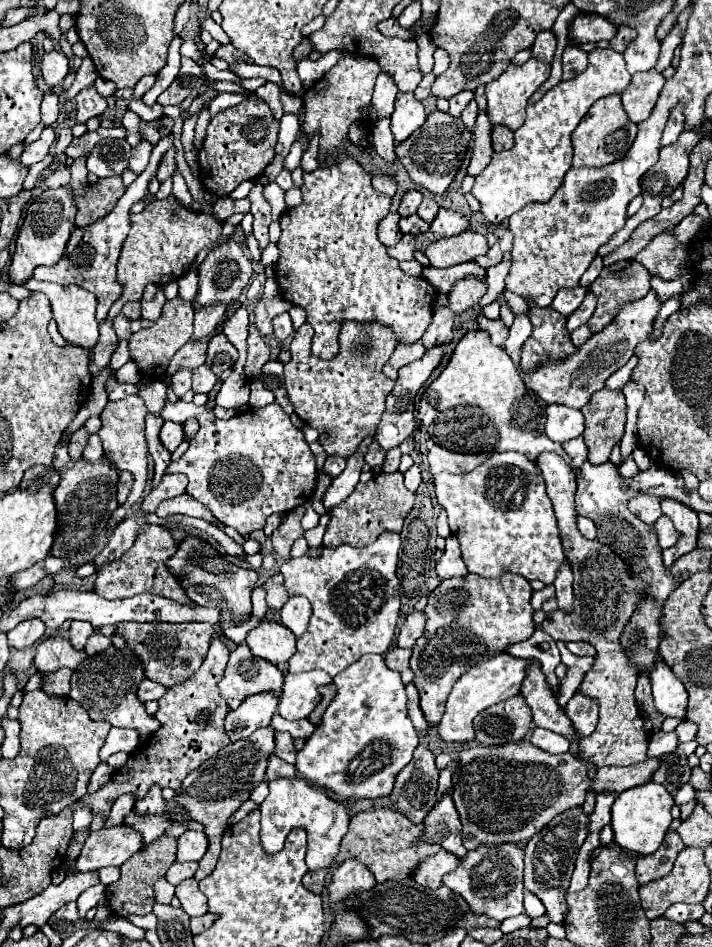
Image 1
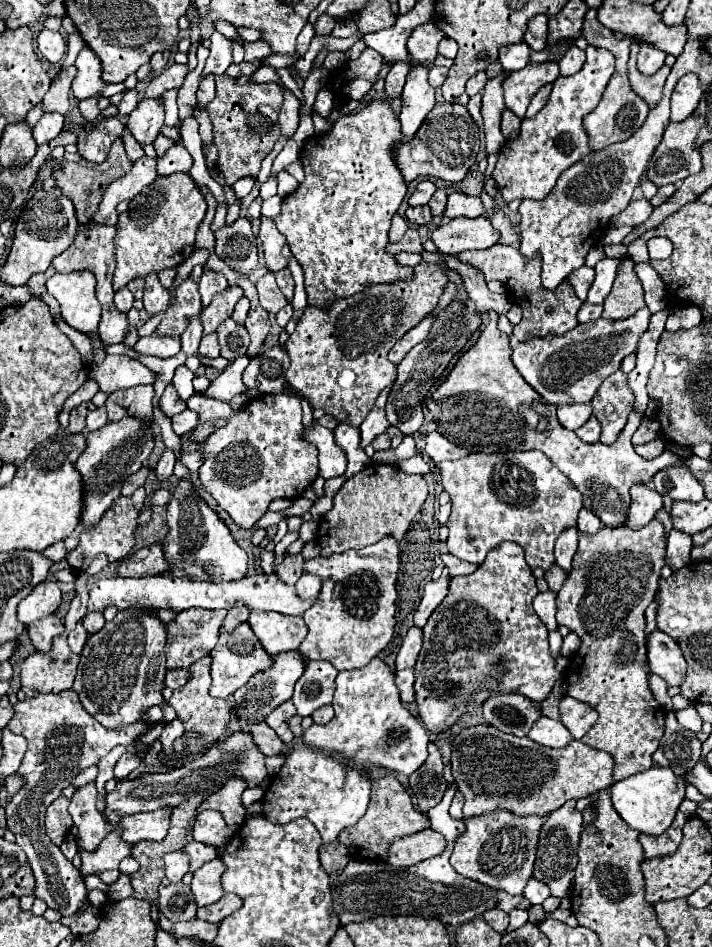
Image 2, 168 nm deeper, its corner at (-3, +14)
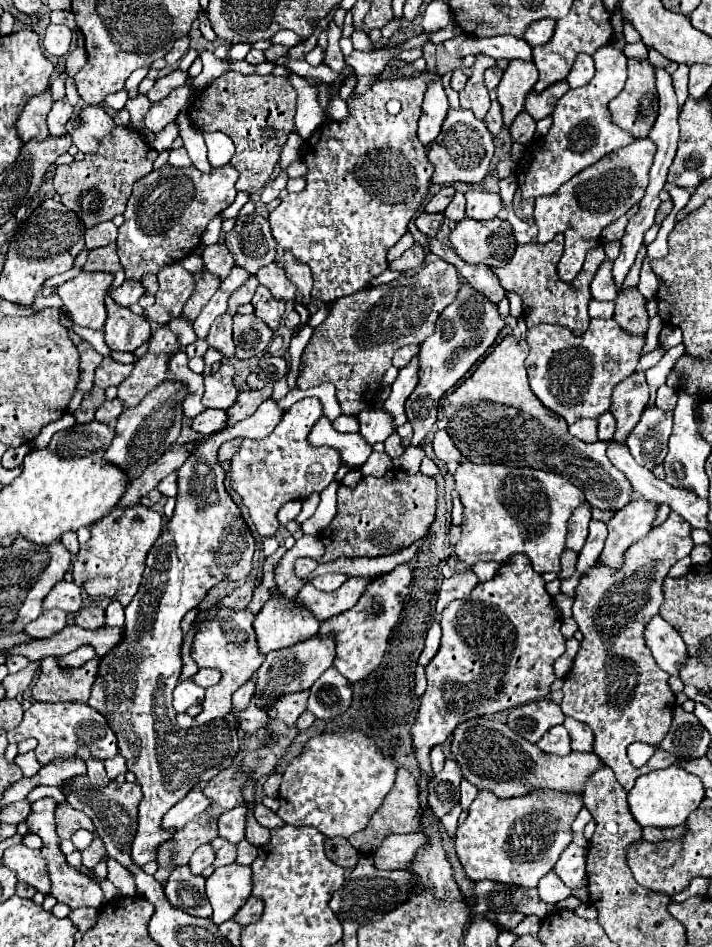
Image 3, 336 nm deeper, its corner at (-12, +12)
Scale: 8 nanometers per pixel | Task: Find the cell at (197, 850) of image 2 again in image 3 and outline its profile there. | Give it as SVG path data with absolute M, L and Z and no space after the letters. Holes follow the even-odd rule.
M216 837L212 843L212 849L216 851L216 859L212 863L212 867L222 867L222 865L230 865L236 861L236 845L226 841L226 839L220 839Z

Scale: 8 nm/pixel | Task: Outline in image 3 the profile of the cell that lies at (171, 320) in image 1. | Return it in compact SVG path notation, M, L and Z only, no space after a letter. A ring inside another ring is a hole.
M204 271L204 273L194 273L194 283L196 283L196 287L180 315L188 323L192 323L198 317L198 313L204 309L204 305L210 301L210 297L218 291L220 279L214 277L210 271Z

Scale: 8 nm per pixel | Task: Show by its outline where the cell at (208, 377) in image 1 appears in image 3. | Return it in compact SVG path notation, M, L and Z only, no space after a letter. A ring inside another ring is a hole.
M224 313L216 319L216 323L212 323L210 333L206 337L208 345L216 351L222 353L222 357L230 359L234 357L234 341L232 341L232 315Z

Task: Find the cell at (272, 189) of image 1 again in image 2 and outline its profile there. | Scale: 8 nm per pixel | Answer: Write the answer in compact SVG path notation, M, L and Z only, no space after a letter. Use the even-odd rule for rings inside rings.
M289 139L289 141L285 143L283 151L277 155L277 159L275 159L275 163L273 163L273 173L283 171L285 165L289 165L289 163L293 163L293 161L297 161L297 159L299 159L299 145L297 145L293 139Z

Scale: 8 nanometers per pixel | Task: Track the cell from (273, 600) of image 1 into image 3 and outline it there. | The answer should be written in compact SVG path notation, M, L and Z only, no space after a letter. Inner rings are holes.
M298 559L296 565L294 565L294 573L300 579L306 579L316 567L318 567L318 561L314 561L314 559Z

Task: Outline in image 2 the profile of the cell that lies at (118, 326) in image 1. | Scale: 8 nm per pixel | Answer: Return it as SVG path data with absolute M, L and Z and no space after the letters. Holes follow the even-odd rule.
M123 287L123 289L115 291L115 297L113 297L113 303L115 303L115 307L117 307L119 311L127 313L127 311L129 311L129 309L133 307L133 295L131 295L131 291L129 291L127 287Z

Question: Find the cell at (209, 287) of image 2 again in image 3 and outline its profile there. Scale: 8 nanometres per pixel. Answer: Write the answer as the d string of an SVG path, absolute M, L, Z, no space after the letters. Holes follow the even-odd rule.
M222 243L206 245L202 251L202 259L204 259L206 269L212 271L212 275L216 275L220 281L224 281L228 277L228 271L232 271L234 267L234 259L230 251L226 249L226 245Z

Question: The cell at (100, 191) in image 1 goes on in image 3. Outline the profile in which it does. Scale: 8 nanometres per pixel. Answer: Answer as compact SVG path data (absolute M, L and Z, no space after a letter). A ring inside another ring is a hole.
M116 127L112 135L102 139L96 155L86 155L82 161L58 165L54 173L54 189L62 197L62 203L74 211L86 227L94 227L126 209L136 179L152 171L152 163L146 161L146 151L148 145L140 133L128 127Z

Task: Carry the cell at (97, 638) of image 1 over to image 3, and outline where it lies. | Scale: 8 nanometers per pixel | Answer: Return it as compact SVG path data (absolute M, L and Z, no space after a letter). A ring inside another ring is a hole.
M86 607L86 609L78 611L76 625L84 627L84 629L100 629L100 627L104 627L104 609Z

